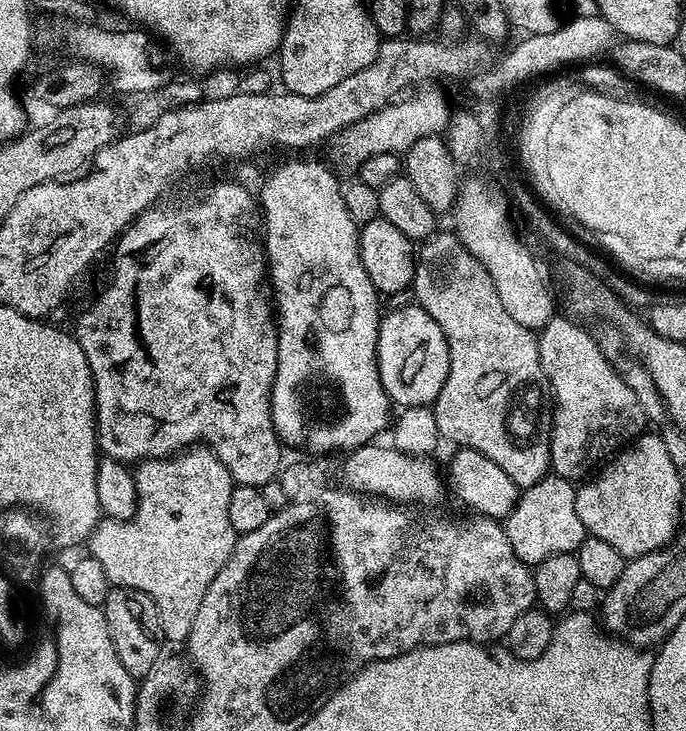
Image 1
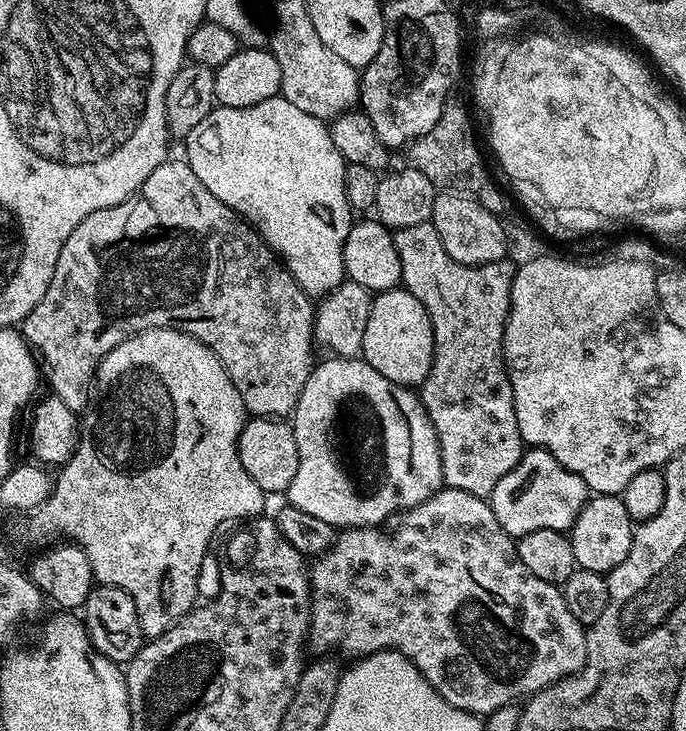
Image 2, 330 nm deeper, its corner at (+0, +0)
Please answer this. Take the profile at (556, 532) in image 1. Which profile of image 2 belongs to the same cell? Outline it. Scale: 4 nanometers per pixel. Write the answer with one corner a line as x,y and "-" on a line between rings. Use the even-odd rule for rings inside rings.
529,447
518,466
500,479
498,486
494,486
490,503
494,518
498,518
498,526
502,526
506,534
519,538
534,534
534,530
567,533
589,499
586,482
582,482
578,474
570,474
570,470
566,470
566,466
562,466
562,462
545,448

